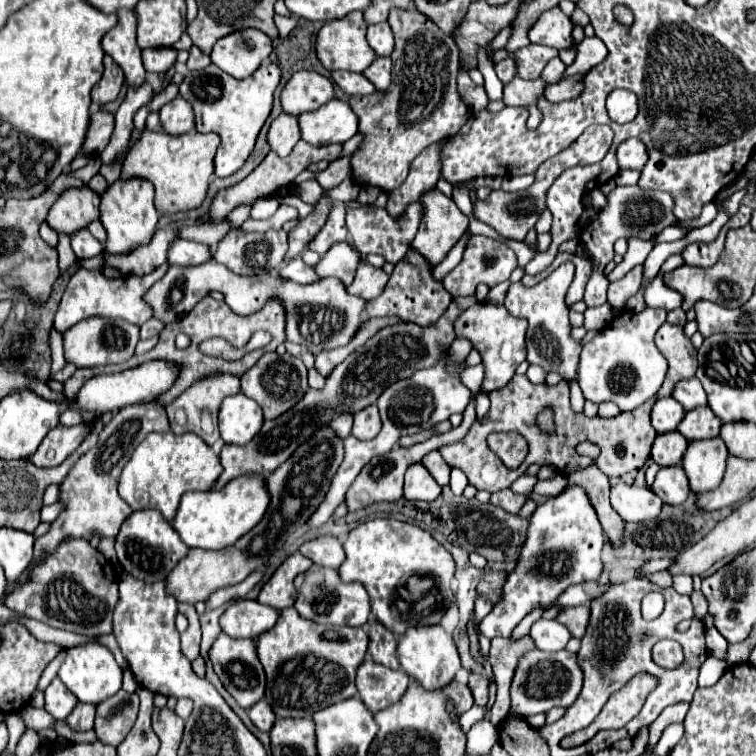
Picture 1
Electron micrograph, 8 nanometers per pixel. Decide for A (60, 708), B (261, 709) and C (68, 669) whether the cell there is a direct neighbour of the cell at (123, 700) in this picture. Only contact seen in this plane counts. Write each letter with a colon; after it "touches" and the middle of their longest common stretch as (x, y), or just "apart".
A: apart
B: apart
C: touches (109, 697)

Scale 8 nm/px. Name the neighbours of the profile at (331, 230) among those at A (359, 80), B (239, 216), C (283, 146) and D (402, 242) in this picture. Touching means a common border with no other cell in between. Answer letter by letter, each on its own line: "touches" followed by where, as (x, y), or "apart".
A: apart
B: apart
C: apart
D: touches (346, 226)

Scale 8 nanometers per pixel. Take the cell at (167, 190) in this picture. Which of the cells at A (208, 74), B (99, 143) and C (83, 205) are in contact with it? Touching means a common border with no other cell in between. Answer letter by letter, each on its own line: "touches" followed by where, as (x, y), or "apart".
A: touches (217, 147)
B: apart
C: apart

